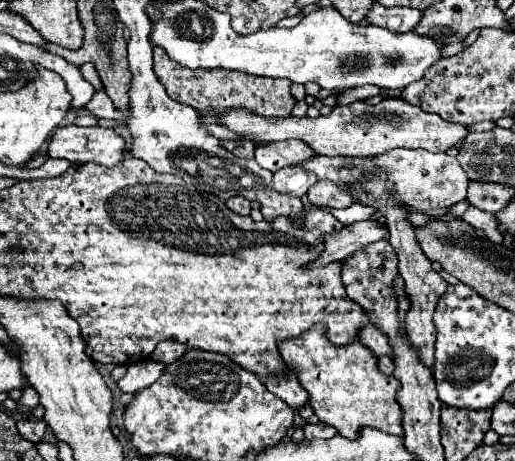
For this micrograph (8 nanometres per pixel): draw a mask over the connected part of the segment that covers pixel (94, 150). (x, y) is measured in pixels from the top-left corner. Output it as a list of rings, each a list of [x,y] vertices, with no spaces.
[[[68,125],[56,129],[48,143],[48,157],[68,159],[70,163],[98,163],[114,167],[124,159],[124,139],[104,127]]]

